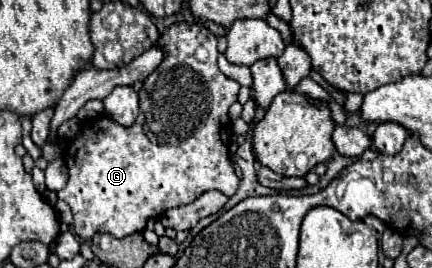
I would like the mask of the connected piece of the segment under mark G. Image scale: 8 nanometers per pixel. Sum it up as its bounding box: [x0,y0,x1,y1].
[58,22,240,242]

